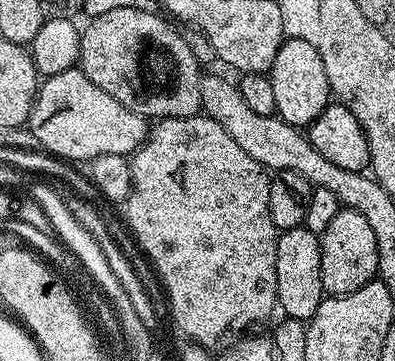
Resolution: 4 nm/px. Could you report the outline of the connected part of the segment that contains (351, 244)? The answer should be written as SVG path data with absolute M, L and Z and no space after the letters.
M340 208L339 214L333 218L333 223L325 227L320 236L321 247L321 283L324 294L340 297L349 295L365 283L376 280L379 271L379 252L377 238L373 235L373 227L357 210Z

